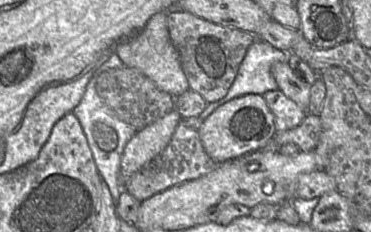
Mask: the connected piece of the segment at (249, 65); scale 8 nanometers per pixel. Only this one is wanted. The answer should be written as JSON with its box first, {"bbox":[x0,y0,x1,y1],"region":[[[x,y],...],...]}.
{"bbox":[199,39,288,121],"region":[[[255,39],[247,49],[227,94],[219,101],[207,103],[199,118],[204,121],[218,107],[234,98],[247,94],[262,96],[268,91],[277,90],[278,85],[271,67],[276,62],[288,61],[288,55],[288,52],[279,50],[266,41]]]}

